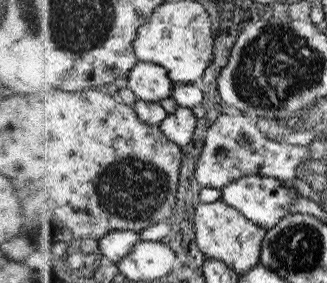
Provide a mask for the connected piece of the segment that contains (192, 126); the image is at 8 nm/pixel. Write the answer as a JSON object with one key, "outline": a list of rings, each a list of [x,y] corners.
{"outline":[[[180,105],[160,126],[173,141],[186,147],[194,140],[199,120],[192,108]]]}

